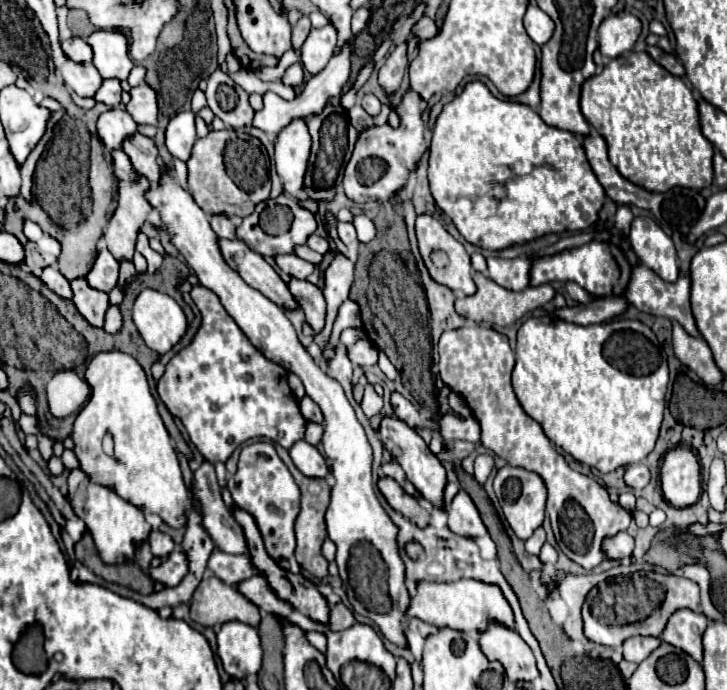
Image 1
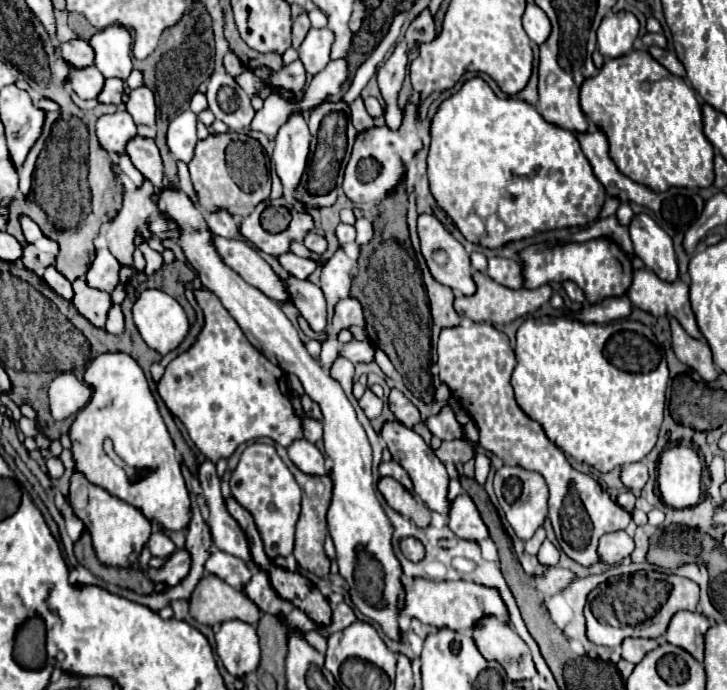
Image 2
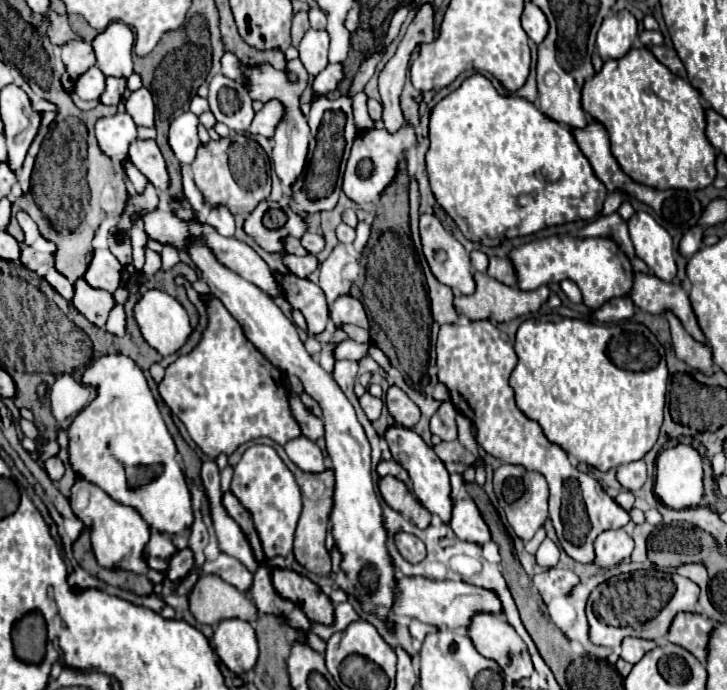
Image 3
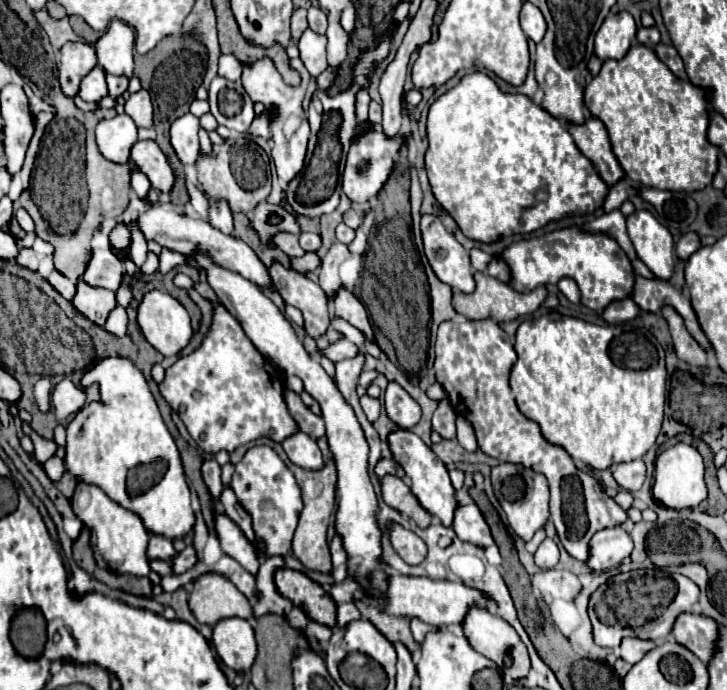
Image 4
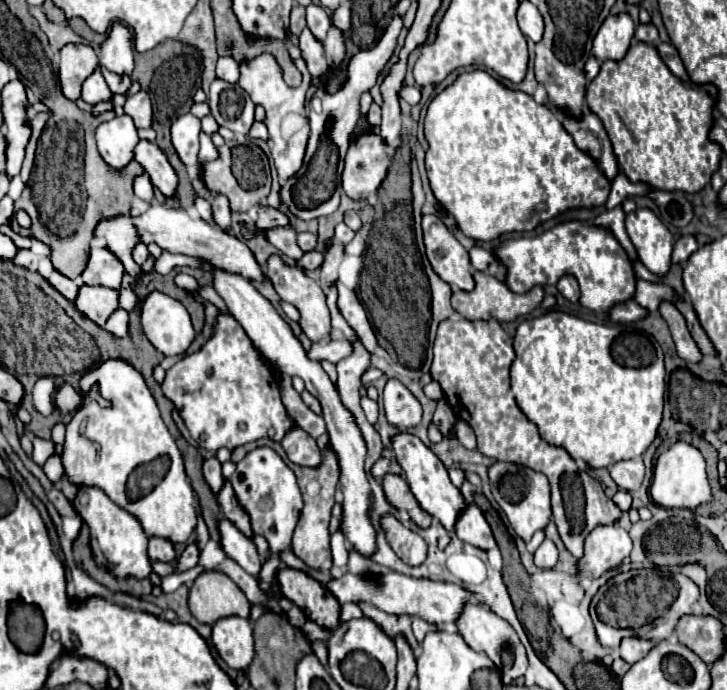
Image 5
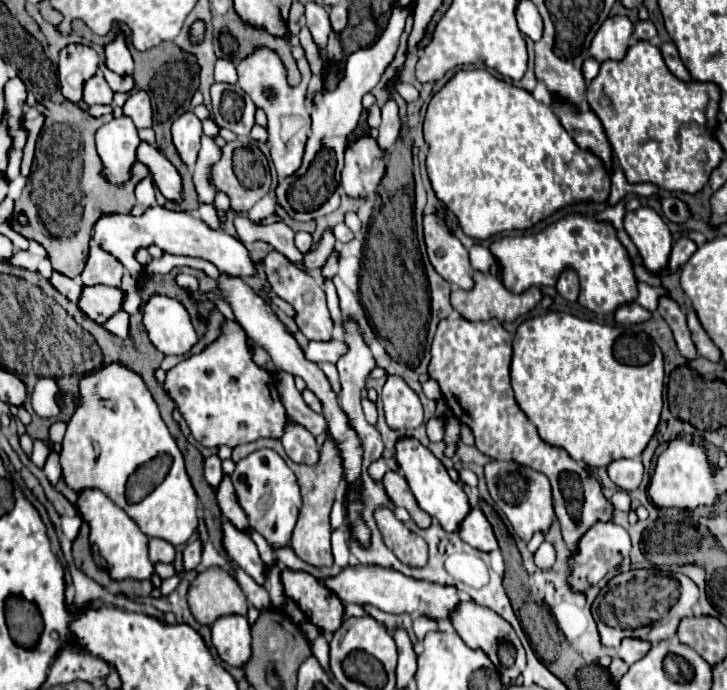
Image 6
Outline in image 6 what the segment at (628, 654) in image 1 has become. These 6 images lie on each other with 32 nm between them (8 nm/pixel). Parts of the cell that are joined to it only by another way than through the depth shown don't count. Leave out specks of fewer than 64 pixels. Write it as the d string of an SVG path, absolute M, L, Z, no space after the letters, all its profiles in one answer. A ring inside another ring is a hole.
M622 640L620 648L618 648L618 656L626 662L626 664L634 664L640 658L646 656L646 652L650 650L652 644L648 644L646 640Z

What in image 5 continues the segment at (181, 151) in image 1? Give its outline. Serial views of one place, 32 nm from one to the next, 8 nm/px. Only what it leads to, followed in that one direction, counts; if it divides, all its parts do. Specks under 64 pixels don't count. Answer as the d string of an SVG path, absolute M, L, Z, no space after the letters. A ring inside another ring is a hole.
M190 112L180 116L172 124L172 144L186 166L198 162L198 148L200 148L198 134L200 134L200 120Z

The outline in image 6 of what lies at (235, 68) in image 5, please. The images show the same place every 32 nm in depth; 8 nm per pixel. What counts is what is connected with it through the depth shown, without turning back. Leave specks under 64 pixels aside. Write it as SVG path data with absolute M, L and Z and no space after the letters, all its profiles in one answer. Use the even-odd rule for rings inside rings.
M220 58L216 62L216 70L214 70L214 78L218 82L228 82L234 84L238 80L238 72L236 72L236 64L230 58Z

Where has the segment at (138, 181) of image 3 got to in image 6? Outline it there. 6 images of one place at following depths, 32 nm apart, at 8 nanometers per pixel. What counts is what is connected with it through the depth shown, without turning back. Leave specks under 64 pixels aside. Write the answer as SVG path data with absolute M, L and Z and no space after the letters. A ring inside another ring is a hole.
M146 176L144 180L140 180L136 184L136 200L140 204L144 204L144 206L152 206L156 202L156 198L154 198L154 184L152 184L150 176Z

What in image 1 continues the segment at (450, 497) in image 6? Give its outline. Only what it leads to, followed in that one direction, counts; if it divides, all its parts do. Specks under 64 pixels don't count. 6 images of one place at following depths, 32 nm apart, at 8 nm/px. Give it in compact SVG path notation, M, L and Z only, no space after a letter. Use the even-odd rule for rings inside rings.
M384 416L382 422L380 422L380 428L378 428L378 436L384 442L384 448L402 466L402 470L406 472L406 478L416 486L416 490L428 502L432 502L434 508L440 508L442 506L442 492L444 492L444 486L446 486L446 470L440 464L440 460L428 450L426 442L418 436L418 432L412 430L408 424L404 424L396 416Z

